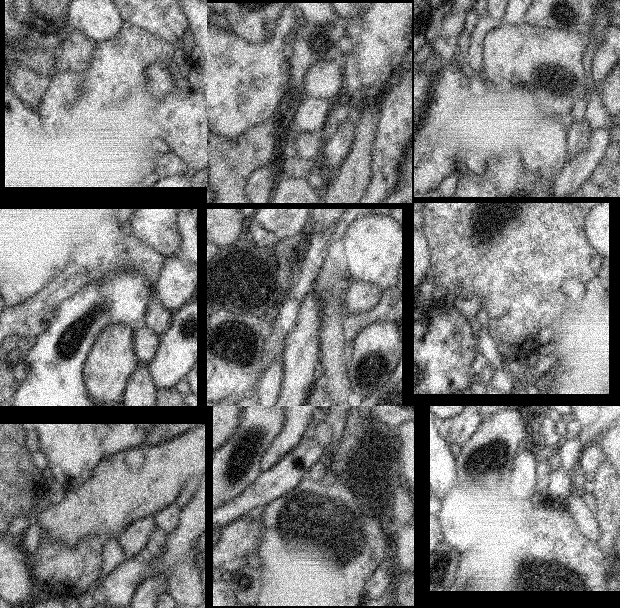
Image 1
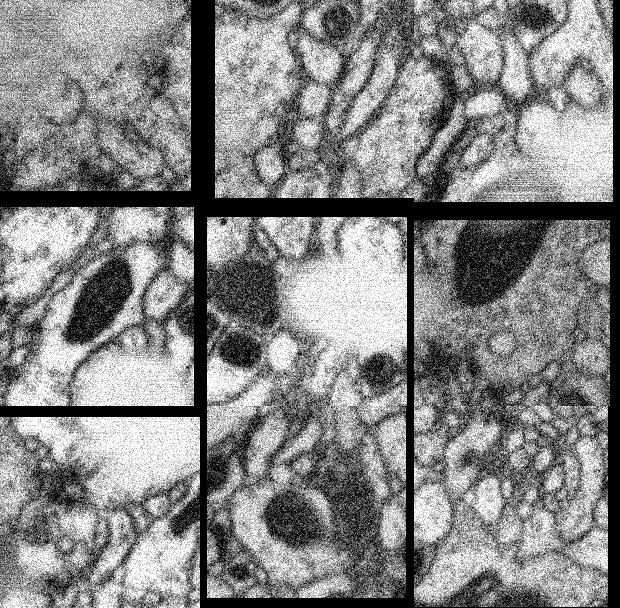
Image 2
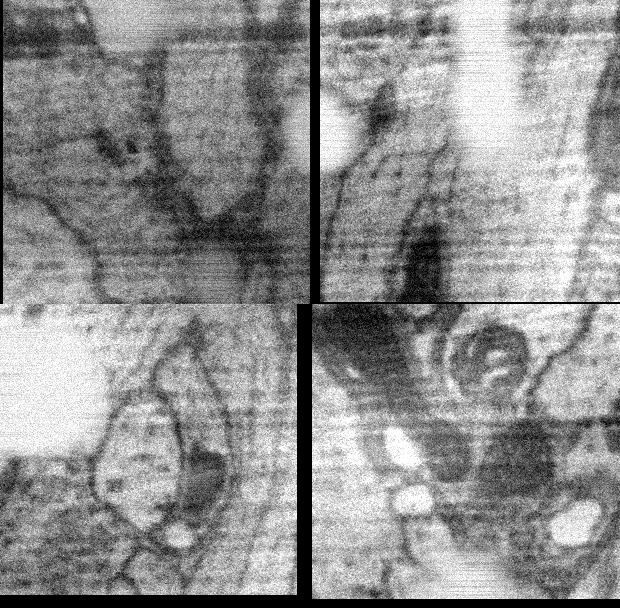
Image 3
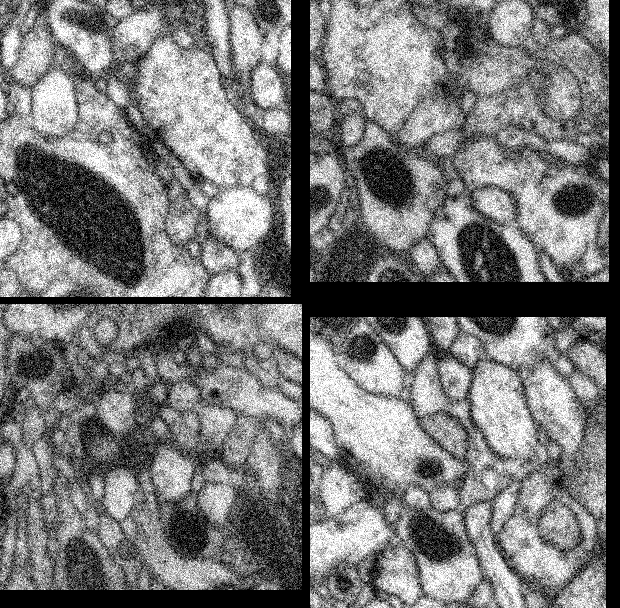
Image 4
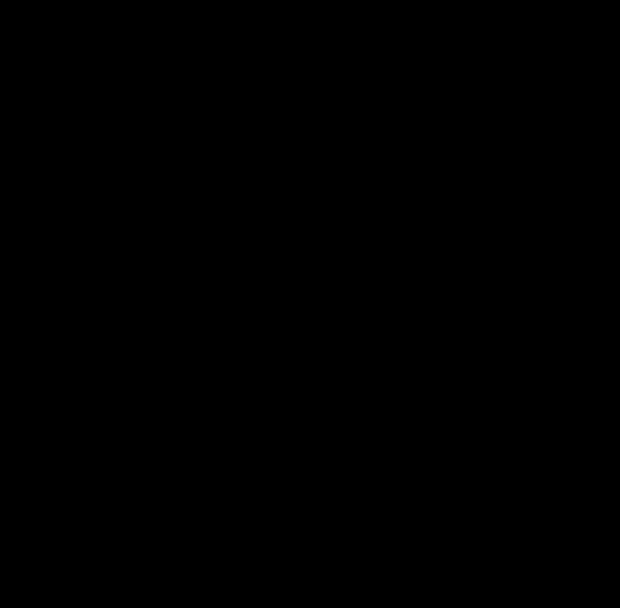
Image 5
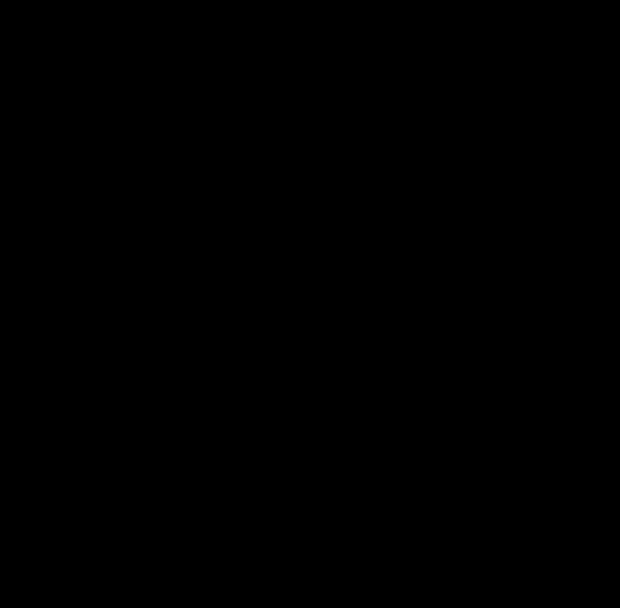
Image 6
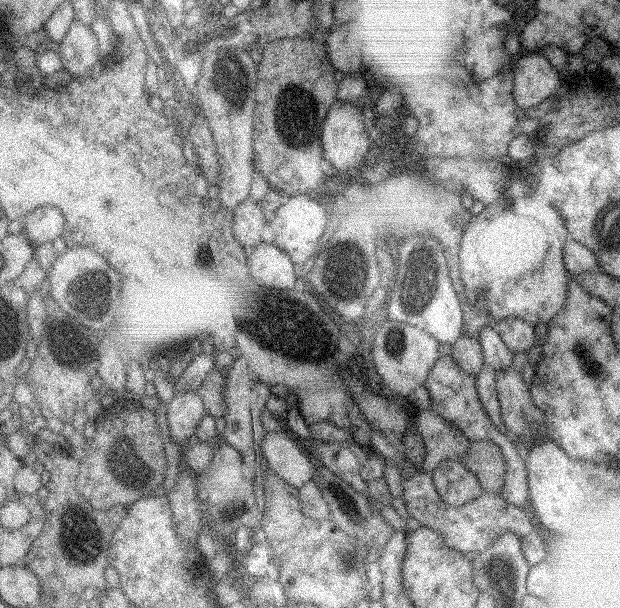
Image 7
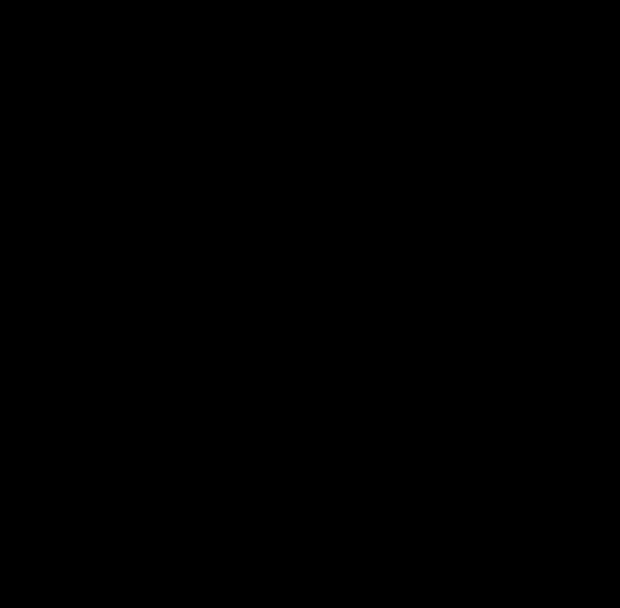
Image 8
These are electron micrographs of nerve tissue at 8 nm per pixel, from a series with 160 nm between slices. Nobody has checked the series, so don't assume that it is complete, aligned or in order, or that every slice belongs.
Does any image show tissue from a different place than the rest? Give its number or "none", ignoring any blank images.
3

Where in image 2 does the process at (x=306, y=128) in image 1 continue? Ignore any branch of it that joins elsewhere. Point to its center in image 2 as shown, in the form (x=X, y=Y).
(x=312, y=103)

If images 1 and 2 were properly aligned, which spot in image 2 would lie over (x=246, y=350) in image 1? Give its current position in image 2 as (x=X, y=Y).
(x=251, y=358)

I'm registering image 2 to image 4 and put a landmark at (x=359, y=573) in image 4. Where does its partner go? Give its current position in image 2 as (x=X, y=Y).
(x=238, y=550)

